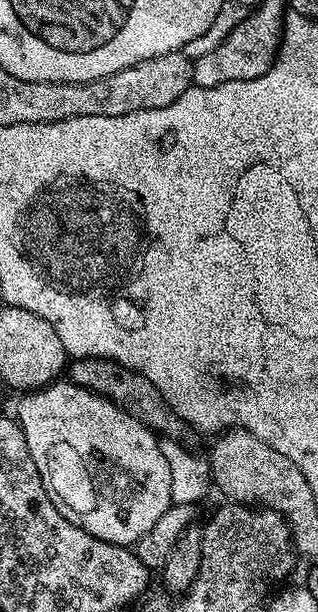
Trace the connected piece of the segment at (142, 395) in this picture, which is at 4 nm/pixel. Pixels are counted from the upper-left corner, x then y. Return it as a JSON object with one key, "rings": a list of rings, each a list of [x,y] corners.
{"rings":[[[107,358],[73,359],[67,367],[66,376],[78,387],[84,387],[85,390],[115,403],[161,437],[181,439],[182,434],[188,430],[185,420],[167,404],[152,380],[120,365],[119,362],[109,361]]]}

